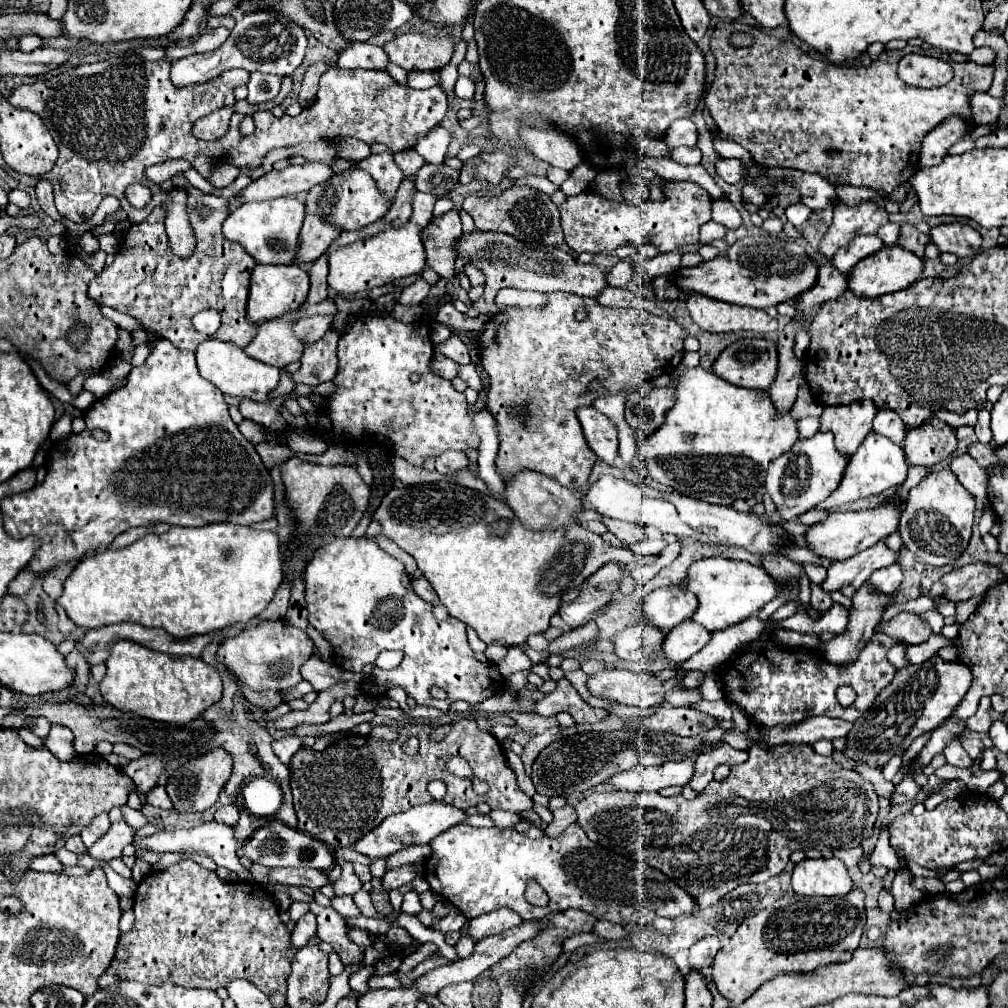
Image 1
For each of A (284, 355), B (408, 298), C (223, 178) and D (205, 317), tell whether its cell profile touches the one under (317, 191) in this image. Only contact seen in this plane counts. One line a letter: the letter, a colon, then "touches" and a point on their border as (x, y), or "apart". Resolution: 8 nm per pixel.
A: apart
B: apart
C: apart
D: apart

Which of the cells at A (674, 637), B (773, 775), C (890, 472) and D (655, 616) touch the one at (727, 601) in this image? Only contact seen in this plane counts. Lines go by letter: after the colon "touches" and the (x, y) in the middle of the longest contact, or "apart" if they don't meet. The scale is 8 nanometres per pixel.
A: touches (702, 625)
B: apart
C: apart
D: touches (694, 595)

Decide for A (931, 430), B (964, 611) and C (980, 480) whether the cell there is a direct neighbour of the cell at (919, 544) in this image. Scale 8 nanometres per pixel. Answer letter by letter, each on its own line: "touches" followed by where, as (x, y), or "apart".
A: touches (938, 464)
B: apart
C: touches (960, 482)

